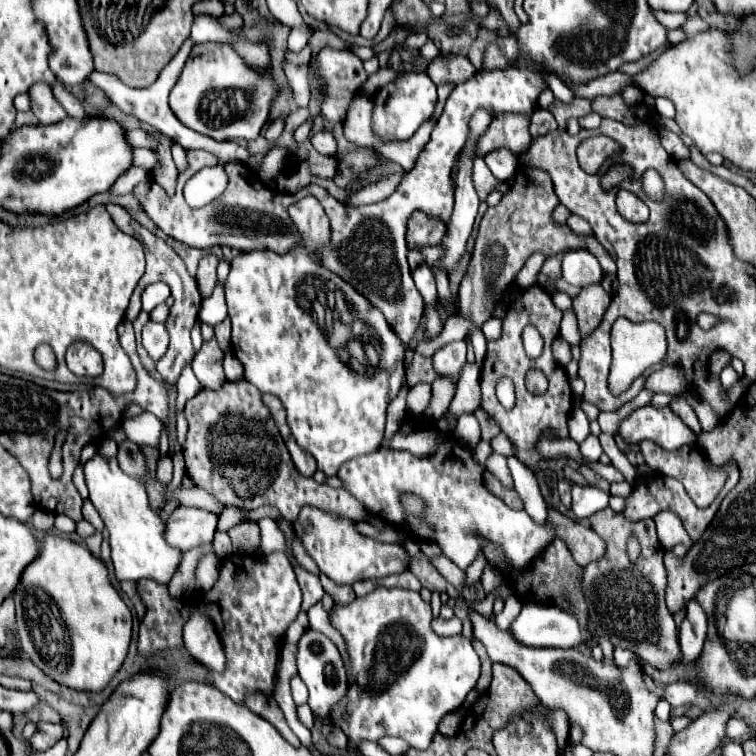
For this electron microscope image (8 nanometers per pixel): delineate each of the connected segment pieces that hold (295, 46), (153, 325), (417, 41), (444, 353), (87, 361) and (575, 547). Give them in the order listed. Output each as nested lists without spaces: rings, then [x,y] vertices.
[[[291,28],[291,34],[289,34],[289,50],[301,52],[303,46],[309,42],[309,38],[311,38],[311,34],[307,34],[307,30]]]
[[[147,322],[143,326],[143,346],[145,350],[149,352],[149,356],[153,360],[159,360],[167,346],[169,346],[169,334],[167,334],[167,328],[163,324],[157,324],[157,322]]]
[[[423,30],[412,31],[405,39],[406,46],[411,50],[419,50],[425,42],[427,42],[427,34]]]
[[[465,340],[451,342],[451,344],[445,344],[443,348],[439,348],[433,354],[433,366],[435,366],[437,374],[447,374],[447,376],[457,378],[459,376],[459,370],[467,362],[465,360],[465,354],[467,354]]]
[[[73,344],[69,350],[69,364],[73,368],[75,374],[81,374],[81,376],[91,376],[95,378],[99,374],[99,352],[95,348],[91,348],[89,344]]]
[[[549,508],[547,520],[555,526],[557,536],[567,544],[567,548],[573,554],[577,564],[587,566],[589,562],[603,558],[607,544],[591,528],[581,526],[579,522],[563,516],[561,512],[557,512],[553,508]]]

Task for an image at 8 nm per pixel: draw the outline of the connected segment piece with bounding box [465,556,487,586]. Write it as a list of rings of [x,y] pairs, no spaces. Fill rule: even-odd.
[[[479,556],[467,570],[465,570],[465,586],[473,586],[479,582],[479,576],[483,572],[483,566],[485,566],[485,556]]]

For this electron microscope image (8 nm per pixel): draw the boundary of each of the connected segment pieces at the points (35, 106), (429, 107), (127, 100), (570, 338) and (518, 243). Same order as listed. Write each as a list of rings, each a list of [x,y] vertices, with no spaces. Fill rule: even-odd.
[[[43,82],[33,84],[29,90],[29,98],[31,98],[31,112],[37,116],[39,124],[57,124],[67,116],[63,106],[59,106],[59,102],[55,100],[49,84]]]
[[[405,72],[397,82],[389,84],[389,98],[385,106],[375,100],[373,128],[381,140],[409,140],[417,128],[431,118],[437,104],[437,90],[425,72]]]
[[[191,38],[185,40],[183,46],[181,46],[181,50],[179,50],[179,52],[173,56],[173,60],[159,72],[157,80],[155,80],[151,86],[147,86],[147,88],[129,88],[129,86],[125,86],[117,76],[111,76],[111,74],[105,74],[105,72],[97,72],[97,70],[89,76],[89,80],[91,80],[97,88],[101,88],[101,90],[113,100],[113,104],[117,104],[123,112],[133,114],[133,116],[137,116],[141,122],[147,122],[149,126],[157,128],[161,134],[169,136],[173,142],[181,144],[185,150],[209,150],[209,152],[213,152],[213,154],[217,154],[223,164],[225,164],[225,162],[247,162],[249,152],[247,152],[247,148],[245,148],[243,144],[233,142],[233,140],[217,142],[217,140],[213,140],[213,138],[209,138],[209,136],[197,134],[197,132],[193,132],[191,128],[183,126],[183,124],[179,122],[179,118],[173,114],[173,110],[169,108],[169,102],[167,102],[169,92],[171,92],[171,88],[175,86],[175,82],[177,82],[177,78],[179,78],[179,74],[181,74],[183,62],[187,60],[187,54],[191,52],[193,46],[195,46],[195,42],[193,42]]]
[[[565,312],[563,320],[561,320],[561,338],[569,344],[569,346],[579,346],[581,338],[577,332],[577,318],[573,312]]]
[[[517,166],[509,192],[503,194],[497,206],[487,208],[487,212],[481,218],[471,262],[459,288],[459,306],[461,306],[457,312],[459,316],[471,318],[477,326],[489,320],[495,304],[499,302],[501,292],[505,292],[505,288],[515,280],[515,274],[523,268],[525,260],[533,252],[555,256],[571,248],[587,248],[599,260],[603,272],[615,274],[617,266],[613,258],[605,252],[605,248],[597,242],[595,236],[583,238],[573,234],[567,226],[553,224],[551,212],[557,204],[559,204],[559,198],[553,190],[551,176],[545,170],[531,168],[531,166]]]

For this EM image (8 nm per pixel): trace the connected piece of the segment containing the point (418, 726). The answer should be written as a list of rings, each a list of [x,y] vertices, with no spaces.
[[[375,588],[373,592],[369,592],[367,596],[363,598],[355,598],[353,602],[349,602],[347,606],[343,604],[337,604],[333,606],[333,610],[329,612],[329,622],[331,626],[341,634],[343,642],[345,642],[345,648],[347,648],[347,654],[349,654],[349,666],[351,666],[351,676],[349,676],[349,688],[347,688],[347,694],[341,698],[339,704],[335,704],[331,708],[331,714],[329,714],[329,720],[333,726],[341,728],[349,742],[353,744],[353,748],[359,748],[359,744],[363,740],[371,740],[371,742],[377,742],[379,738],[383,736],[399,736],[403,738],[405,742],[409,742],[415,750],[425,750],[429,744],[431,744],[431,738],[435,738],[437,734],[437,724],[439,720],[445,716],[445,714],[451,714],[453,710],[461,708],[465,696],[475,688],[477,684],[477,678],[479,678],[479,668],[481,668],[481,662],[479,662],[479,656],[477,652],[473,650],[471,646],[471,640],[465,638],[465,636],[451,636],[451,638],[439,638],[433,630],[431,630],[431,606],[429,602],[423,602],[419,592],[411,592],[411,590],[399,590],[399,588]]]

